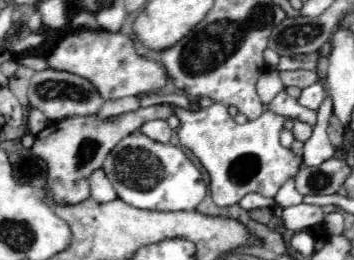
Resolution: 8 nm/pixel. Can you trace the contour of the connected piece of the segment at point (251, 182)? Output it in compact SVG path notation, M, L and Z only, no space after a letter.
M215 102L199 112L179 108L177 116L181 120L177 130L179 142L191 150L207 170L211 180L211 198L217 206L233 206L249 192L273 198L277 190L289 178L295 178L295 172L301 168L301 158L297 158L297 154L289 148L283 148L279 142L279 132L285 124L285 118L279 114L267 110L257 120L242 121L242 114L236 107Z

